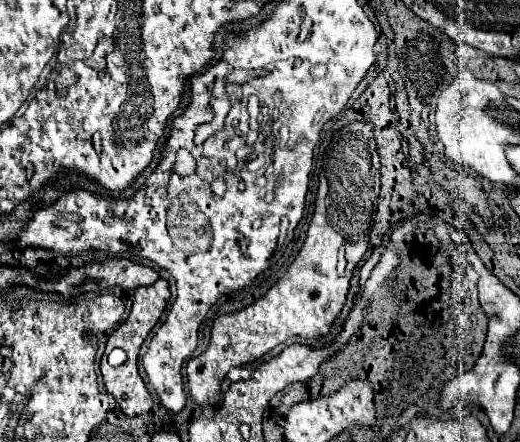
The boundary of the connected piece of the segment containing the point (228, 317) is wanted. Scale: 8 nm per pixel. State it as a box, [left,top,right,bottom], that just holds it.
[188,177,370,405]

